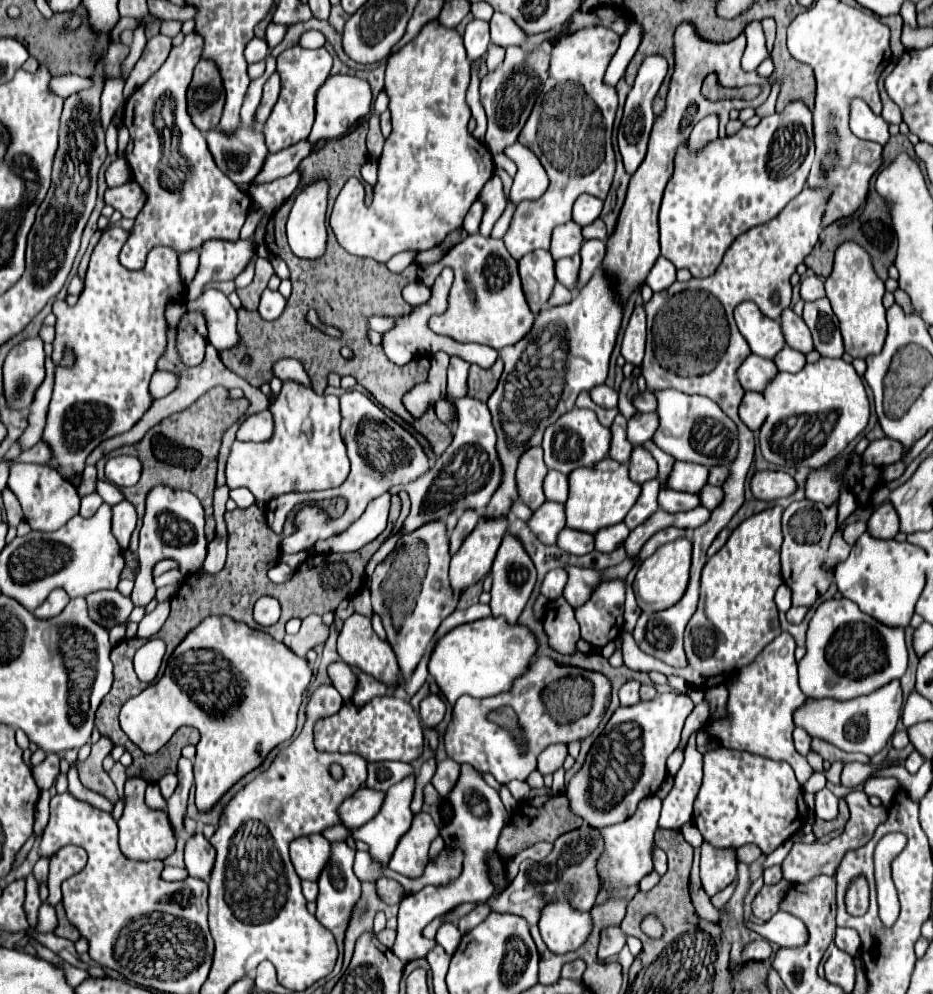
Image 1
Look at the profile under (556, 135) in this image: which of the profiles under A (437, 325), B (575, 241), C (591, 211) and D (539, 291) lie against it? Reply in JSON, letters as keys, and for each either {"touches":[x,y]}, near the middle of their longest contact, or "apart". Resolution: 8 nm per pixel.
{"A":{"touches":[508,250]},"B":{"touches":[553,229]},"C":{"touches":[581,195]},"D":{"touches":[533,251]}}

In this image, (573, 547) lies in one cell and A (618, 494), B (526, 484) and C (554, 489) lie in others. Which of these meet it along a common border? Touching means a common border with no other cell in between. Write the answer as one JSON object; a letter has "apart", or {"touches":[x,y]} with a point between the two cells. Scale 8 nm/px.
{"A":{"touches":[580,530]},"B":"apart","C":"apart"}

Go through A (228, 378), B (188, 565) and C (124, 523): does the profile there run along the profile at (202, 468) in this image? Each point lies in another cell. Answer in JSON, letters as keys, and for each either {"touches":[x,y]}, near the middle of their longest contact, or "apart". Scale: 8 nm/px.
{"A":{"touches":[151,428]},"B":{"touches":[173,488]},"C":{"touches":[136,521]}}

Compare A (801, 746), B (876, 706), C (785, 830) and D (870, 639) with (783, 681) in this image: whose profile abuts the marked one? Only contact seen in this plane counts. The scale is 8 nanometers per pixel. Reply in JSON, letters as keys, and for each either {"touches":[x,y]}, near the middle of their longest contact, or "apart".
{"A":{"touches":[794,745]},"B":{"touches":[797,709]},"C":{"touches":[765,757]},"D":{"touches":[798,682]}}

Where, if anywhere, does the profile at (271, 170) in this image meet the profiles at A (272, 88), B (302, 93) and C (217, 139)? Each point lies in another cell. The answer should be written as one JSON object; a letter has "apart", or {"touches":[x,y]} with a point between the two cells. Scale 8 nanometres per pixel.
{"A":"apart","B":{"touches":[288,146]},"C":{"touches":[262,167]}}

